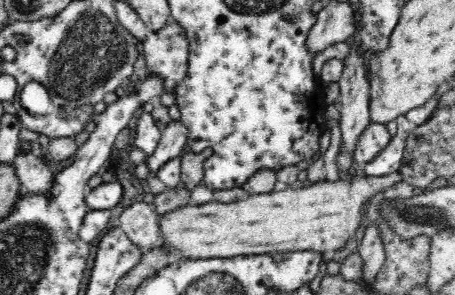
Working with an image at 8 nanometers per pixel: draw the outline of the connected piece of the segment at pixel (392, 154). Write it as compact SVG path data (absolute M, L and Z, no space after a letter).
M405 116L396 118L397 133L388 143L388 146L373 158L370 162L363 164L363 172L368 176L388 176L397 172L403 163L407 138L413 130L413 123Z

